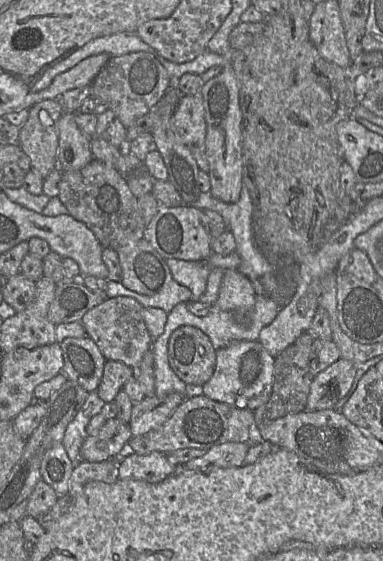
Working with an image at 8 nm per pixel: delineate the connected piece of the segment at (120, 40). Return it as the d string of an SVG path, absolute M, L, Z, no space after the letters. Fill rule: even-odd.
M123 32L95 38L48 68L42 76L33 83L31 90L40 91L46 89L57 75L71 69L89 56L101 53L107 53L110 56L120 56L139 51L151 53L155 57L156 54L158 54L151 46L145 43L137 33Z

